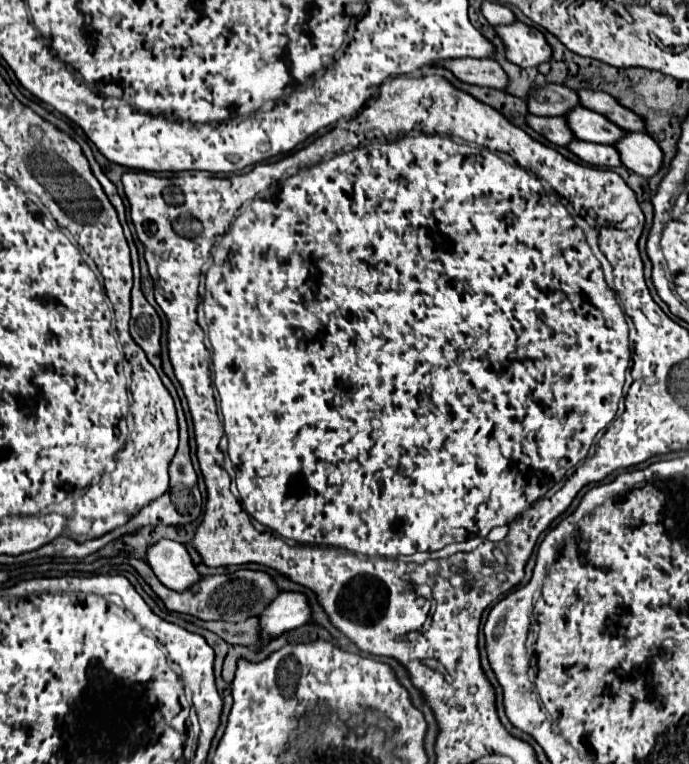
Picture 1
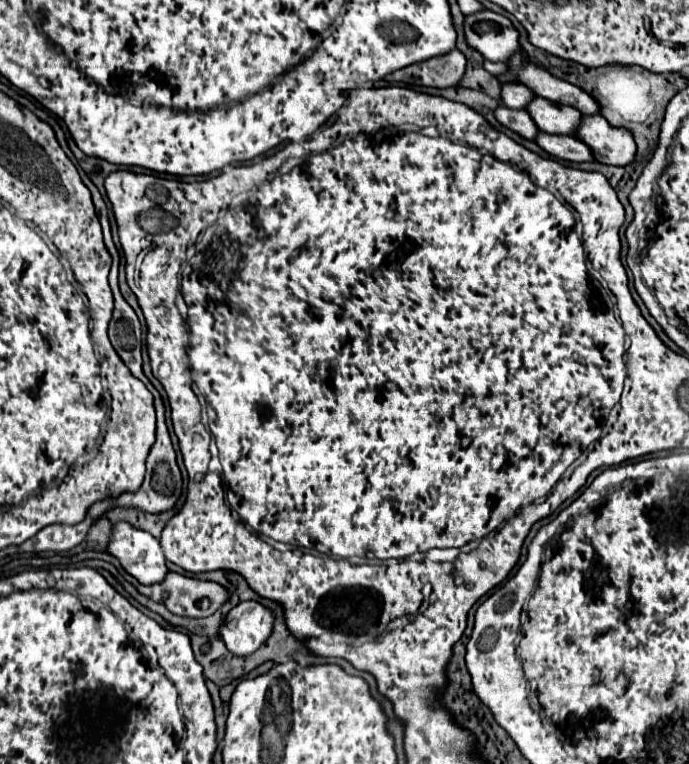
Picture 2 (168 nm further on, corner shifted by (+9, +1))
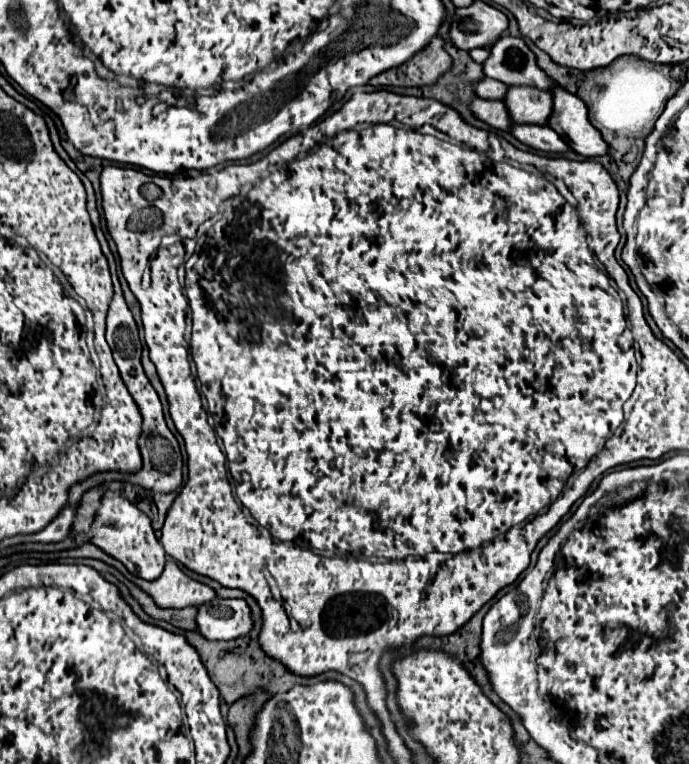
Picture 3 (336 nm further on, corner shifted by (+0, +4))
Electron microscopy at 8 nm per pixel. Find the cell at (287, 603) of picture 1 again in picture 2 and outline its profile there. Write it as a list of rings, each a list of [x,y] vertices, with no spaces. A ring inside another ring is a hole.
[[[244,601],[228,611],[218,637],[234,655],[250,655],[268,639],[272,621],[274,617],[266,607],[256,601]]]

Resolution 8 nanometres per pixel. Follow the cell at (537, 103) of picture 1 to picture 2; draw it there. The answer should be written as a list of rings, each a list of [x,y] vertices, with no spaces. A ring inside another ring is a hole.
[[[502,85],[500,101],[510,109],[524,109],[534,95],[528,93],[528,87],[522,85]]]

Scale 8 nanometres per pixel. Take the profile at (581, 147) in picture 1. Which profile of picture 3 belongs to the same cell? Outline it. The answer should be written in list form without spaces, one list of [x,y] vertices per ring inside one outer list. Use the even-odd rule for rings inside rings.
[[[513,124],[513,126],[515,128],[511,128],[511,134],[535,150],[555,154],[569,152],[569,144],[561,140],[561,136],[557,136],[549,126],[537,126],[537,124]]]

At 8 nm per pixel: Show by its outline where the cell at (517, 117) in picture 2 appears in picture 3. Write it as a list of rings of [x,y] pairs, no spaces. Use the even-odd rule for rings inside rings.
[[[475,98],[471,102],[471,110],[475,112],[475,116],[483,122],[487,122],[489,126],[497,128],[497,130],[511,130],[513,120],[509,120],[509,110],[505,108],[505,104],[501,100],[483,100],[483,98]]]

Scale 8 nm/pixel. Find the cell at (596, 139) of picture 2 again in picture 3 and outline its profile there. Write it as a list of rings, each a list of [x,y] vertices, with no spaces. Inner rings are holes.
[[[561,88],[553,90],[553,114],[549,126],[581,156],[605,156],[611,150],[601,132],[593,128],[585,102]]]

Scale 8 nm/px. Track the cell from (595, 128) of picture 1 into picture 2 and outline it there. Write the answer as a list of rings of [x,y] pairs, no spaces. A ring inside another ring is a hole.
[[[534,97],[526,105],[526,113],[532,117],[538,131],[558,135],[572,135],[572,131],[576,131],[576,123],[580,123],[582,119],[576,109],[540,97]]]

